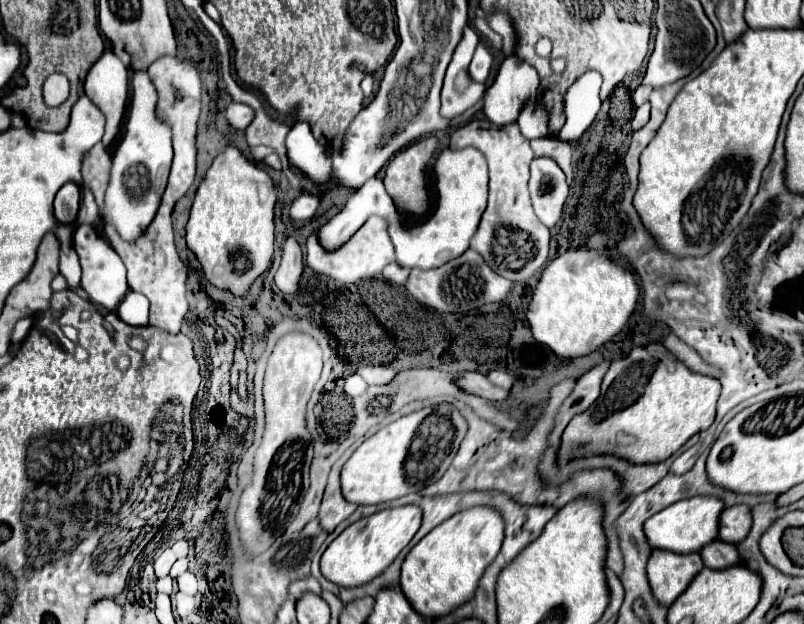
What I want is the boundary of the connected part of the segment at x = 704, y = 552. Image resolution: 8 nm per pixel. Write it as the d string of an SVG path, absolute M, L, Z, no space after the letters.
M715 540L711 544L707 544L705 548L701 548L701 556L703 556L703 562L707 568L713 568L713 570L721 570L721 568L729 568L733 564L739 564L739 550L735 544L729 544L729 542L721 542L721 540Z

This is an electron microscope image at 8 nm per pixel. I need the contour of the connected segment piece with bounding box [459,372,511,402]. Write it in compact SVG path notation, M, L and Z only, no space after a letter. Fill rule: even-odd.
M467 372L459 378L459 386L469 392L469 394L477 394L481 398L487 398L487 400L493 400L493 402L503 402L509 398L509 390L505 388L495 388L495 384L489 382L487 376L479 374L479 372Z

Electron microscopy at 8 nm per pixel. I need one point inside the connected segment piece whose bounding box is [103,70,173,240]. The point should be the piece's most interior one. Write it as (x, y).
(141, 163)

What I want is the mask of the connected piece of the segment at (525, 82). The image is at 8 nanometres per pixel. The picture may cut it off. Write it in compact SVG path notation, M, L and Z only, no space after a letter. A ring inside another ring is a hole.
M516 55L505 58L501 64L493 84L485 92L485 114L491 114L491 122L497 126L515 122L521 108L529 102L529 98L539 88L539 74L535 68L531 68L527 62L519 62Z

